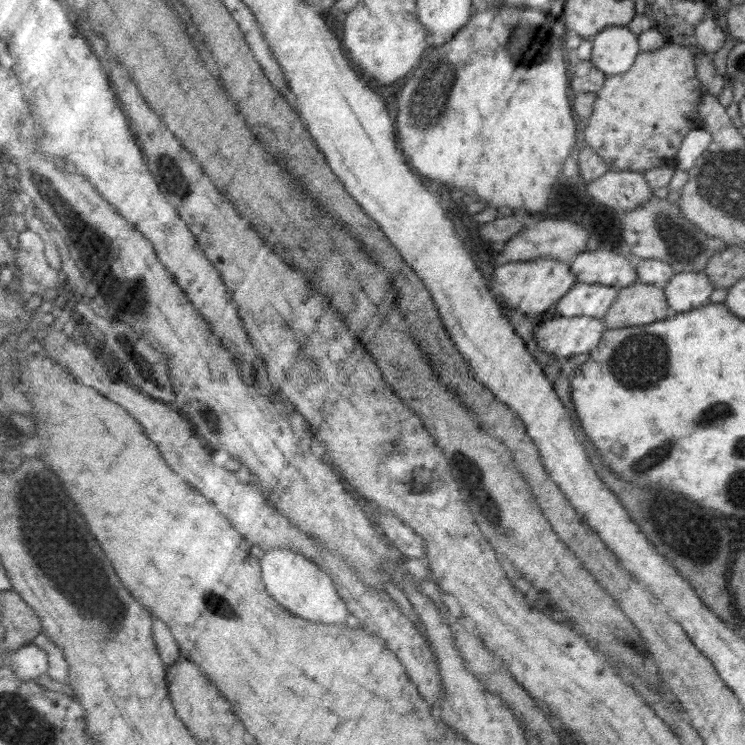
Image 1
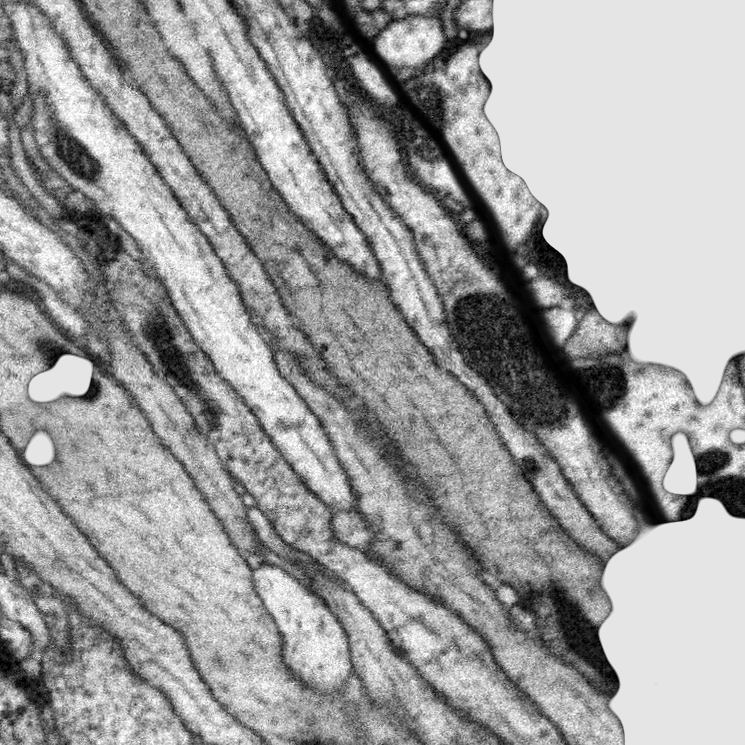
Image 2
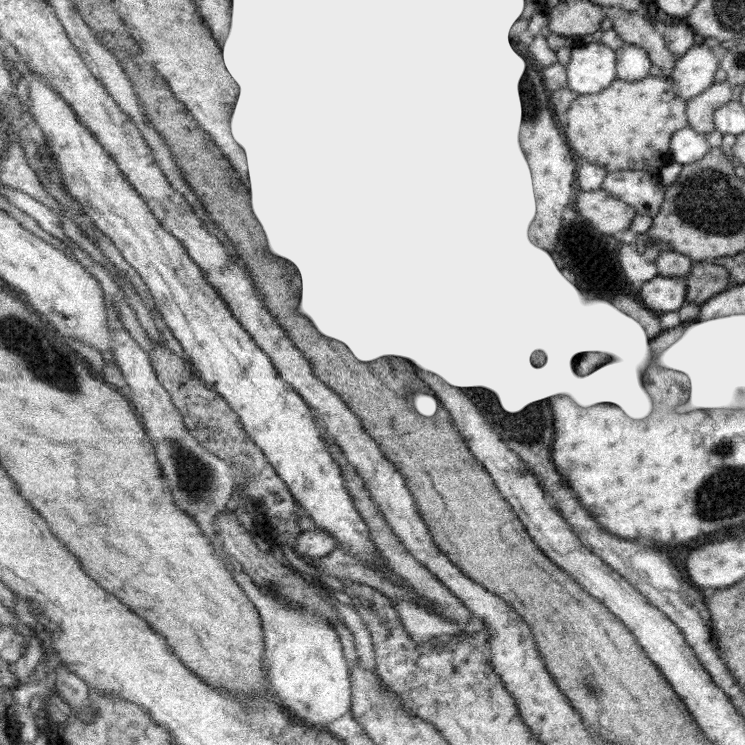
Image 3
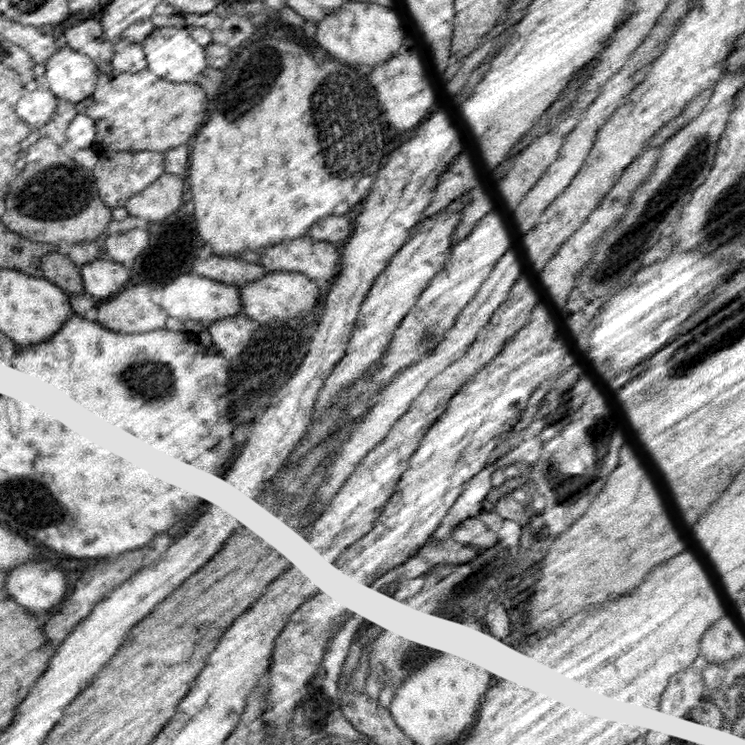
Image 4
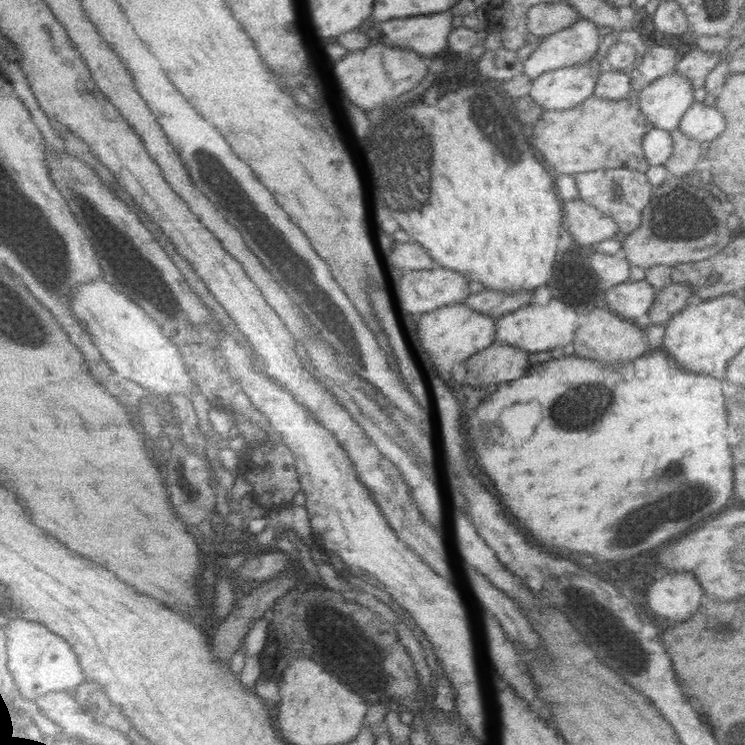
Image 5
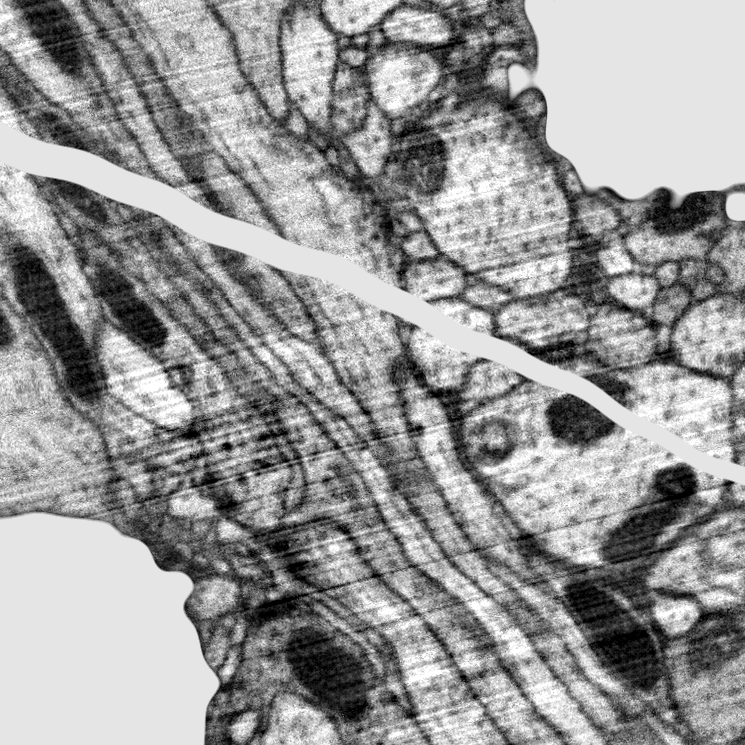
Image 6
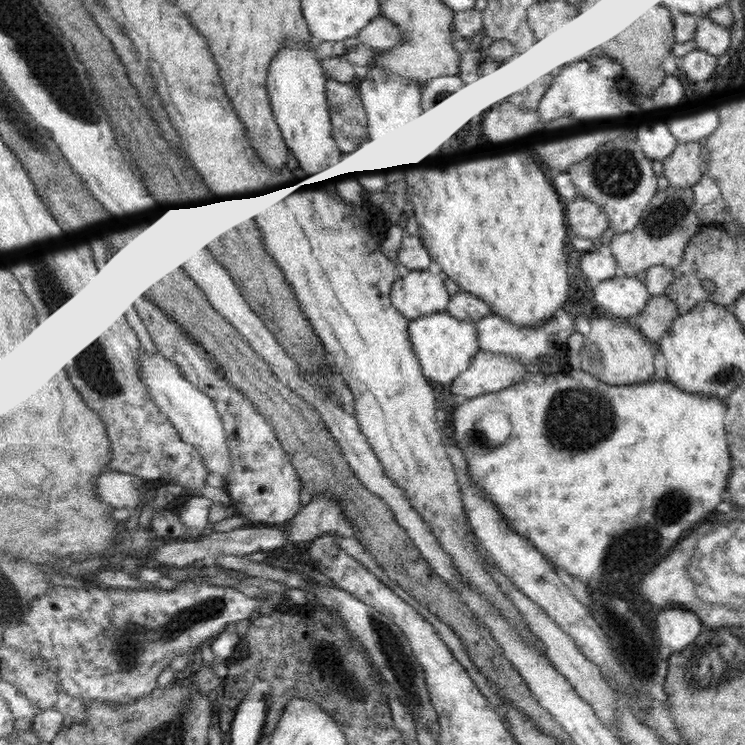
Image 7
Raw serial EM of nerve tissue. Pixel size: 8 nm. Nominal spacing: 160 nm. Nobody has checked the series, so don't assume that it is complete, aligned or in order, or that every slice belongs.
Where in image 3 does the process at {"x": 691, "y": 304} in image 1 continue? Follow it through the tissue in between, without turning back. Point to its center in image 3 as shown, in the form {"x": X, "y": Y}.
{"x": 665, "y": 295}

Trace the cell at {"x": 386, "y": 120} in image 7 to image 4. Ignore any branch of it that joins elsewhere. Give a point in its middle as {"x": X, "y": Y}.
{"x": 361, "y": 34}

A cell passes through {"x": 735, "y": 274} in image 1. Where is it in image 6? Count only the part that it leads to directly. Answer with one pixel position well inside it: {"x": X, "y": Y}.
{"x": 672, "y": 303}

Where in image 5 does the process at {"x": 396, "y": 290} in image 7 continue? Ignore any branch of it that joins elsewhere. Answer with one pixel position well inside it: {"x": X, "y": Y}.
{"x": 423, "y": 291}

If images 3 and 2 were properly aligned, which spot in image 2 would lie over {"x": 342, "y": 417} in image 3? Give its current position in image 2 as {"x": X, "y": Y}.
{"x": 351, "y": 412}

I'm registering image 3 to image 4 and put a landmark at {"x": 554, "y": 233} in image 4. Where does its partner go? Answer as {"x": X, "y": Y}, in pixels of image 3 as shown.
{"x": 176, "y": 233}

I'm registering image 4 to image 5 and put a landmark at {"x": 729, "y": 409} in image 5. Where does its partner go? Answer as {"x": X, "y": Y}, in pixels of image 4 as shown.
{"x": 1, "y": 414}

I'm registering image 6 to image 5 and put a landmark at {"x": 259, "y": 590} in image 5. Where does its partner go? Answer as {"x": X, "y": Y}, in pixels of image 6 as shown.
{"x": 242, "y": 604}

